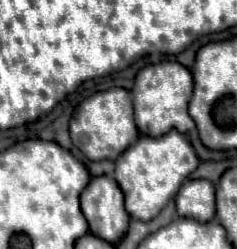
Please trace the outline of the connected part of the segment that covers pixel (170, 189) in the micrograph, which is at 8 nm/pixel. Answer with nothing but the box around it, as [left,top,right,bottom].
[115,130,199,222]

